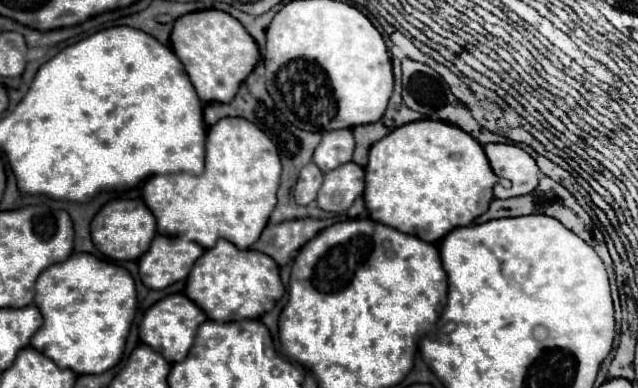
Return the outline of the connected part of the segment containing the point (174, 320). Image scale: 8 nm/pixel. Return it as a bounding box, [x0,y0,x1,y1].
[139,293,207,363]

